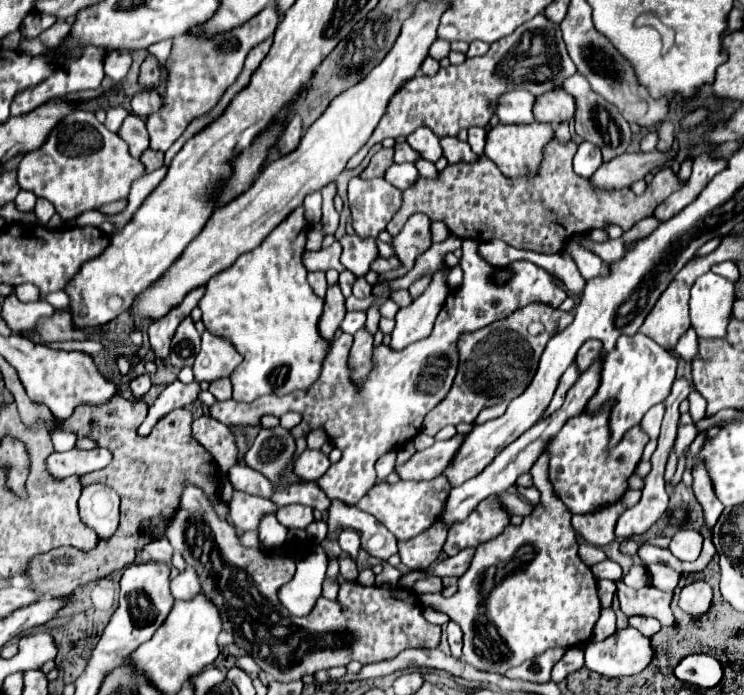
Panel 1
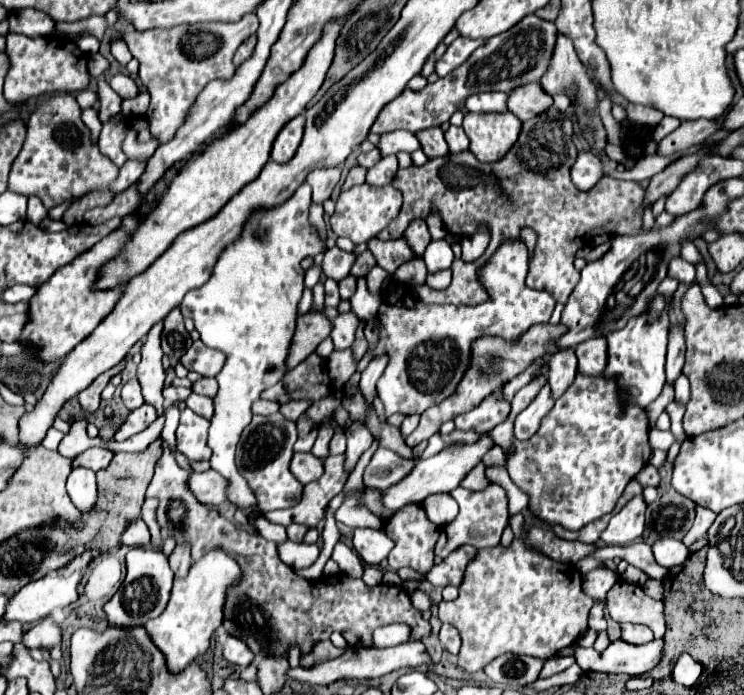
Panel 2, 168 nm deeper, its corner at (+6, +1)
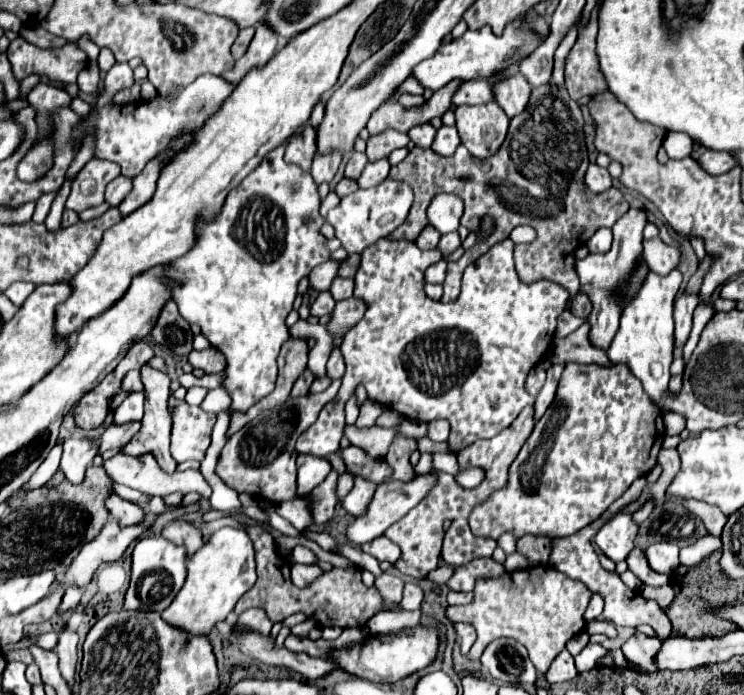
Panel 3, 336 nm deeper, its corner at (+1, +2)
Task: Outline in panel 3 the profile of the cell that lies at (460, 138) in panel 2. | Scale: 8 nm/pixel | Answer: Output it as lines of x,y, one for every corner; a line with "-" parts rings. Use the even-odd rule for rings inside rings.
441,126
437,130
437,136
435,136
435,142
431,148
441,156
449,156
457,150
459,144
461,144
461,138
457,134
457,128
455,126

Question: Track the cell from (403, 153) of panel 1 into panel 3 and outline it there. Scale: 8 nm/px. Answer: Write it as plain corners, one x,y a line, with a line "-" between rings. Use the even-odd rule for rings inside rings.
355,152
355,154
351,156
351,160
347,162
345,176
347,176
347,178
359,178
359,176
361,176
361,170
365,170
367,162
369,162
369,160
365,158
363,152

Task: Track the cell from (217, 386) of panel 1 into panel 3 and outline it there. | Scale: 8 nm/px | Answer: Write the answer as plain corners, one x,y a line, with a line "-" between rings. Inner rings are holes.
189,388
189,390
187,390
187,396
185,396
185,402
197,406
197,404
201,404
201,400
207,396
207,392
209,392
207,388

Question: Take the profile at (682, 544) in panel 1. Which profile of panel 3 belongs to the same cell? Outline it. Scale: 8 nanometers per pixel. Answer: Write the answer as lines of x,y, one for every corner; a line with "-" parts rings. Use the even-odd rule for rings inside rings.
657,542
657,544
651,544
645,554
647,554
647,560
649,560
649,566
655,570
655,572
661,572
661,574
671,574
677,566
679,566
679,546
677,544
671,544
671,542

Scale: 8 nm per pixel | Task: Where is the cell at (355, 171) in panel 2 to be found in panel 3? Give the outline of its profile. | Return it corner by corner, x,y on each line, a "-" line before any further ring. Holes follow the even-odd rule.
343,178
339,184
337,184
337,188
335,188
335,192
343,198
343,196
347,196
347,194
351,194
351,192
355,192
359,186
357,186
357,180
353,180
353,178

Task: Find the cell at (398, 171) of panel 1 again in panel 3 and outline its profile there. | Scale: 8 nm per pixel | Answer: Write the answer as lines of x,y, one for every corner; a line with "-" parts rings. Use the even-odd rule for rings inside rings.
387,158
377,160
377,162
369,162
369,166
359,176
359,188
369,188
369,186
381,184
389,176
389,168
391,168
391,164

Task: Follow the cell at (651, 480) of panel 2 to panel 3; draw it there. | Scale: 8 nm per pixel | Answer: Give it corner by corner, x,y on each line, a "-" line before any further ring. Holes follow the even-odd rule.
675,498
675,502
677,502
677,504
683,504
683,506
689,508
693,514
697,514
697,516
703,520
703,524
705,524
705,528
707,528
707,532
709,532
711,536
719,536
719,534
721,534
725,522
727,522
727,516
725,516
721,510
717,510
717,508
711,506
711,504
697,502
697,500
681,500
681,498

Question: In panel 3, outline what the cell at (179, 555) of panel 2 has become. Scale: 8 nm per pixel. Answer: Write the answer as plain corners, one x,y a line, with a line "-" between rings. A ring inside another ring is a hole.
171,522
163,528
163,536
173,544
183,546
189,556
193,556
203,546
201,530
195,528
191,522

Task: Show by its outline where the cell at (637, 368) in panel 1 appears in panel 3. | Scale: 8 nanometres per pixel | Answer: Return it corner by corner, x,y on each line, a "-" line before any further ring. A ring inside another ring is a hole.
673,270
667,276
649,274
633,302
623,310
621,326
607,350
613,364
627,364
629,370
643,382
645,392
657,404
669,386
669,366
673,362
673,302
681,288
681,272

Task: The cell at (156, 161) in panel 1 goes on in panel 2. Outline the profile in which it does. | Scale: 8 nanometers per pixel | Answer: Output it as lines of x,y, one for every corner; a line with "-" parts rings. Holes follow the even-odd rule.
124,163
124,167
120,169
118,177
110,183
110,191
116,195
116,193
122,193
124,189
128,189
130,185
136,183
136,179
140,177
140,171
144,171
144,163

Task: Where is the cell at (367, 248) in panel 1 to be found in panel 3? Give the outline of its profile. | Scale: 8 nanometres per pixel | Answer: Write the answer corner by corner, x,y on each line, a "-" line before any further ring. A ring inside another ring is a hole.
327,260
323,262
321,266
317,266
311,274
309,274
309,284
311,288
323,292
323,290
329,290
331,288
331,282
335,280
335,276
339,274
339,266
341,266
341,260

